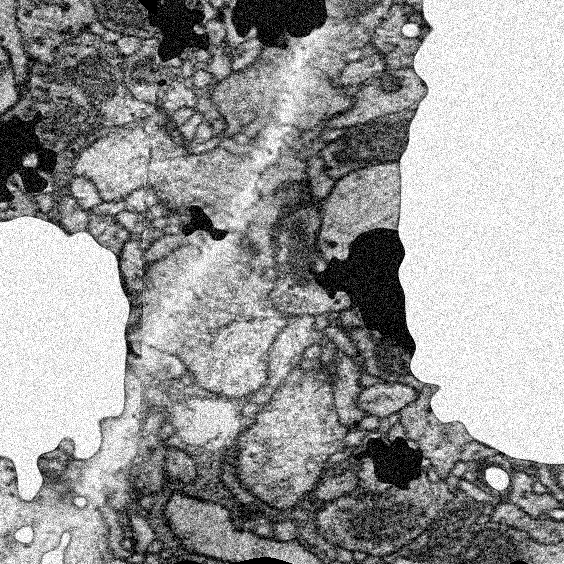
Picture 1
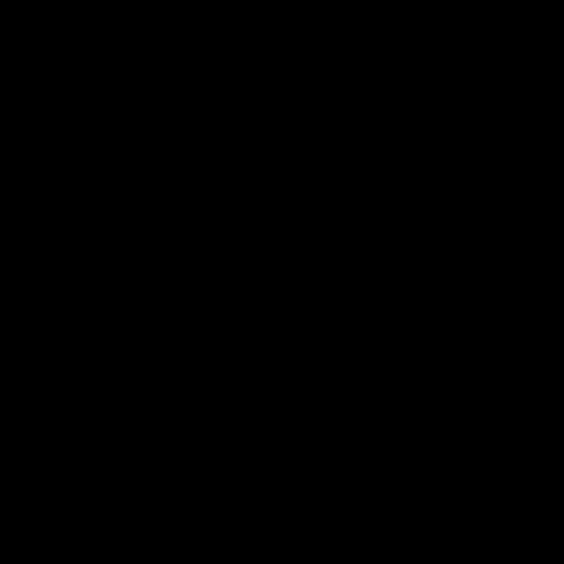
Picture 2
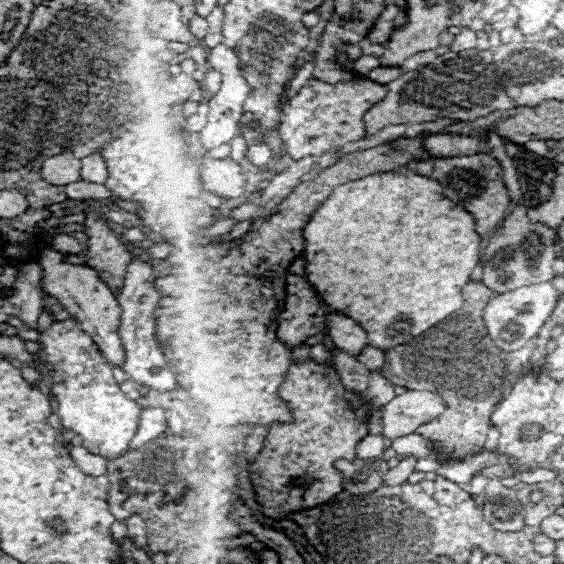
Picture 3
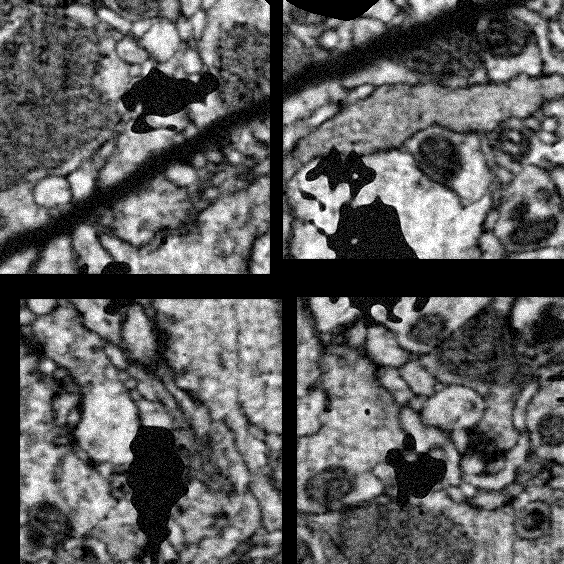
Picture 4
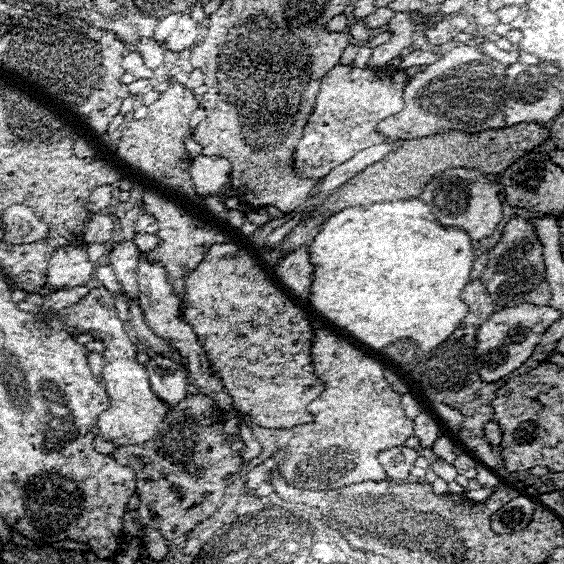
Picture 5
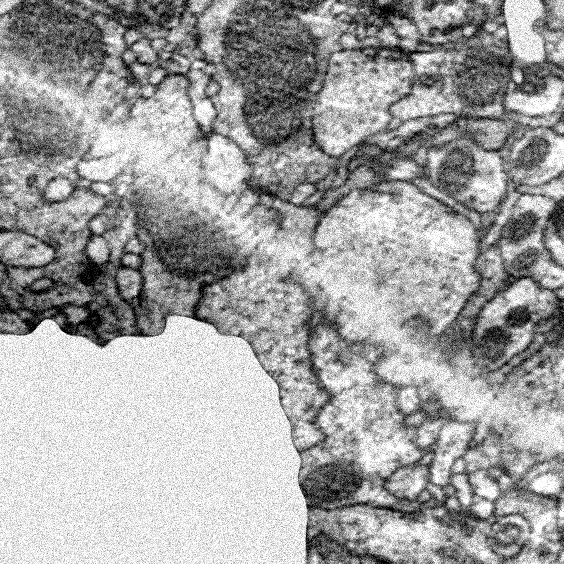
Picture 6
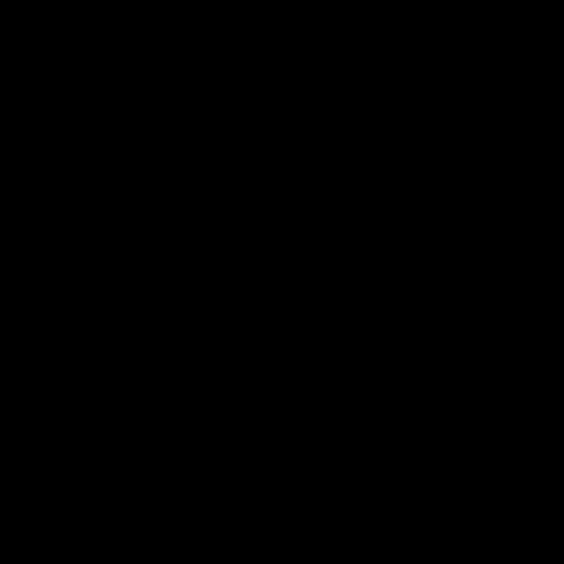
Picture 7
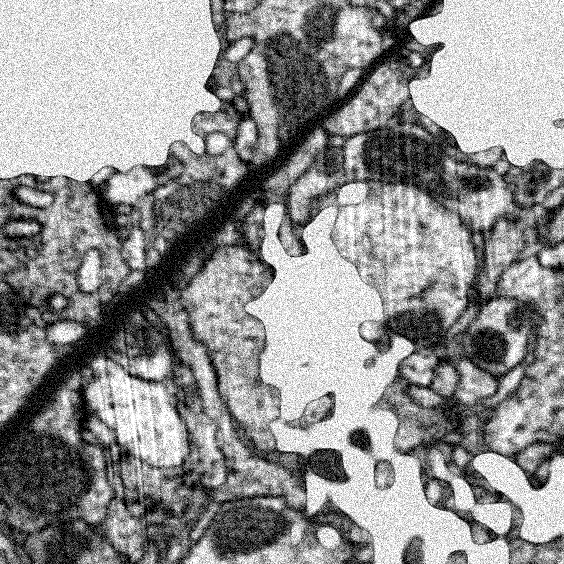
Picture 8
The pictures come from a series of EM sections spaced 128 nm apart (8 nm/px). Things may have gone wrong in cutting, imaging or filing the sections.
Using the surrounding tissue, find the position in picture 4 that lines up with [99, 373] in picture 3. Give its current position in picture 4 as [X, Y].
[96, 372]

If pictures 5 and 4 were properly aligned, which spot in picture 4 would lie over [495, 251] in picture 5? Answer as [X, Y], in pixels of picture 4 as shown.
[514, 190]

